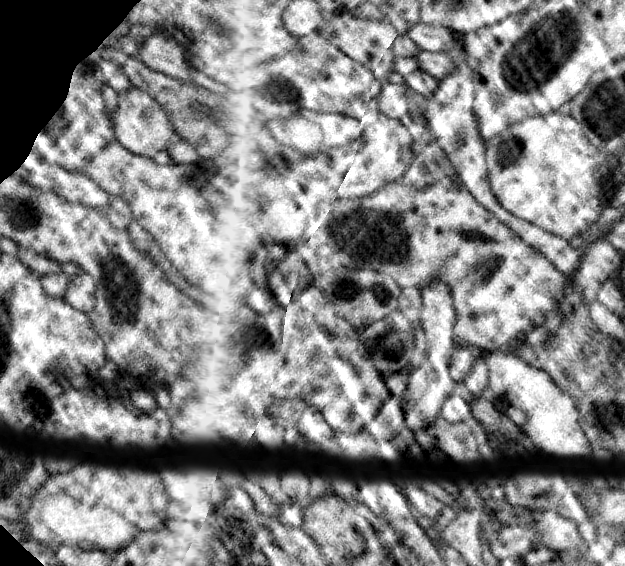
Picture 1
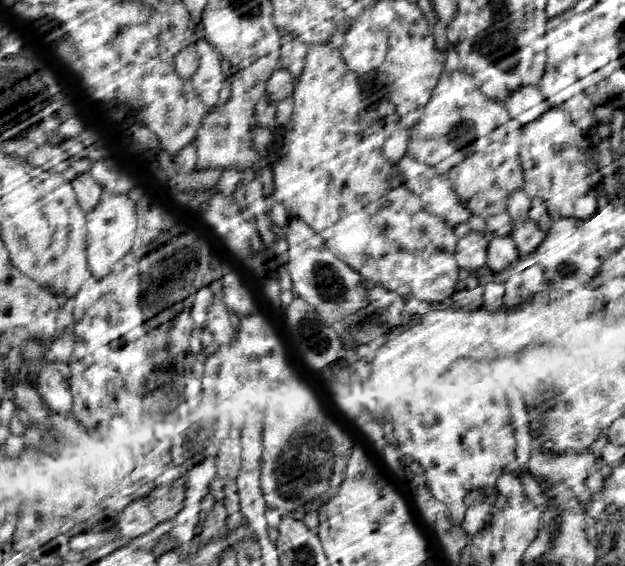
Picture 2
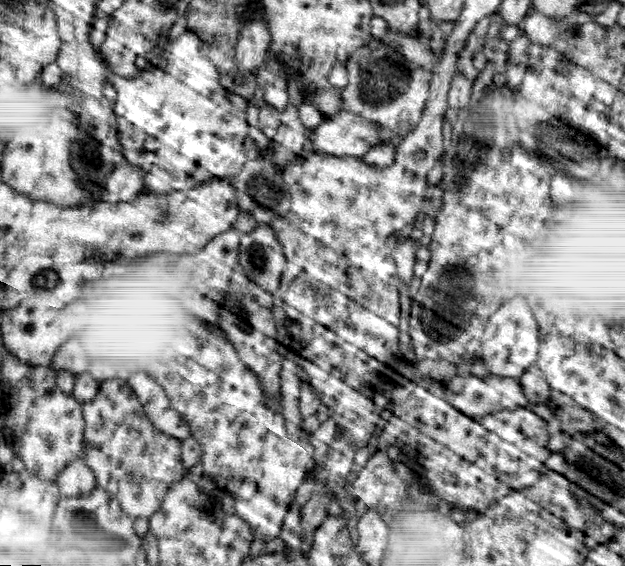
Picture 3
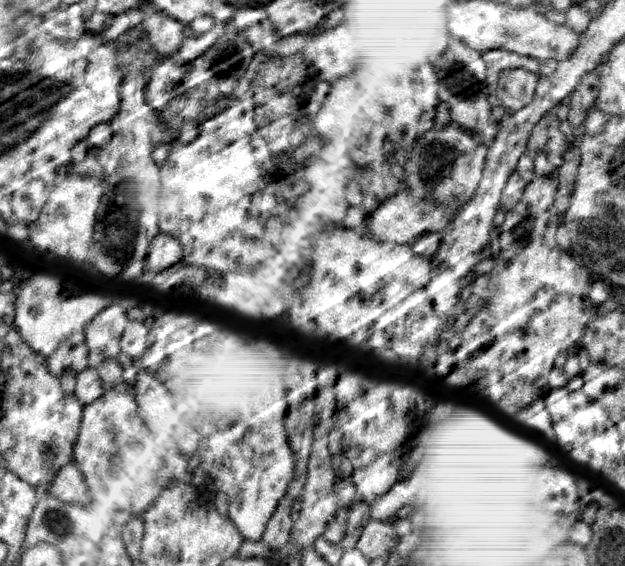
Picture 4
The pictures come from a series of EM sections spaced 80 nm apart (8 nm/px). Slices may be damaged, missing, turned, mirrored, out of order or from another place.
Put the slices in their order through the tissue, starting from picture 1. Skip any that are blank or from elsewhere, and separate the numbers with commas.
1, 2, 3, 4

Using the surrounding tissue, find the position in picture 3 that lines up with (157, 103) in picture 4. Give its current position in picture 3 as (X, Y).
(107, 40)

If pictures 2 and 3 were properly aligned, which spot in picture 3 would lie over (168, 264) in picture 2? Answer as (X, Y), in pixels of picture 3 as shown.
(447, 309)

